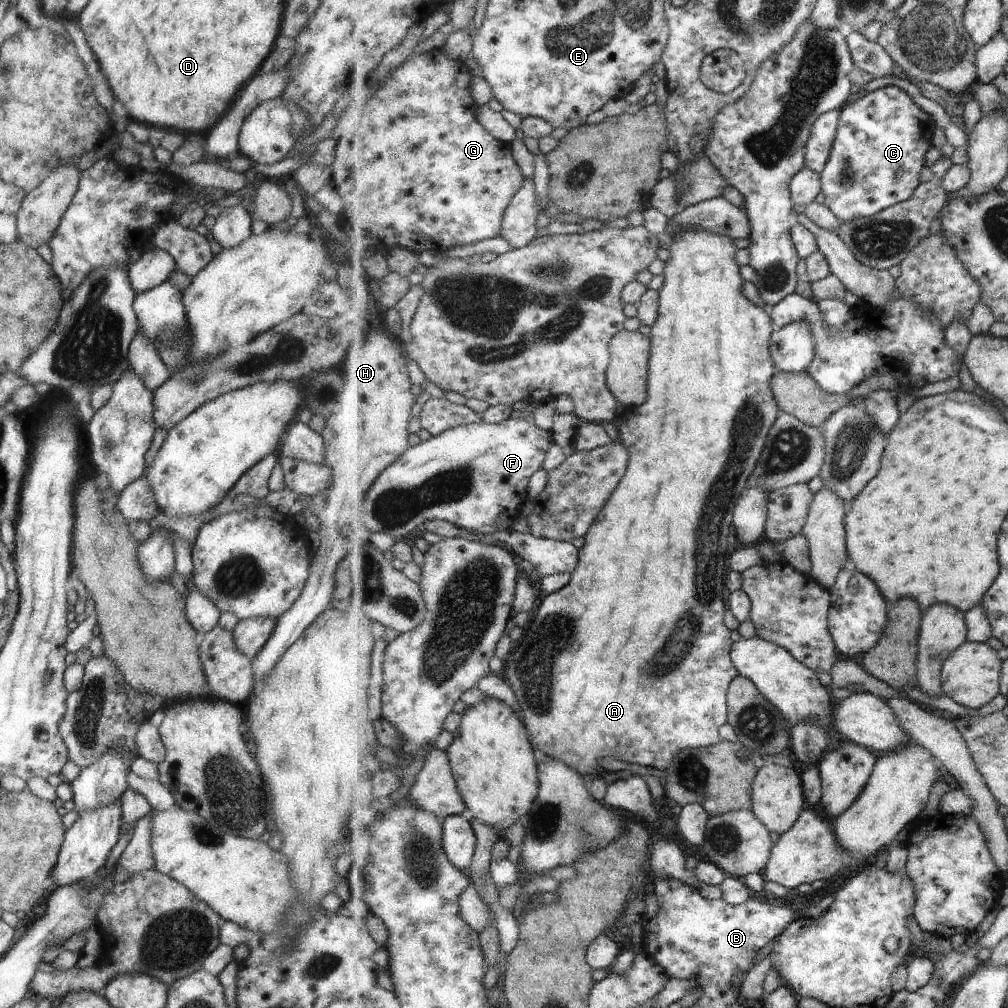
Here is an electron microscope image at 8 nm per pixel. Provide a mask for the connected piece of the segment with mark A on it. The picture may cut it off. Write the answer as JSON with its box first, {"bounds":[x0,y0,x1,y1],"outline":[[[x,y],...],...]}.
{"bounds":[503,231,780,777],"outline":[[[681,231],[673,236],[673,242],[669,244],[668,250],[670,252],[670,258],[665,262],[665,269],[663,272],[663,276],[665,277],[664,285],[659,291],[659,320],[657,320],[655,326],[651,327],[651,332],[653,332],[650,337],[653,338],[653,350],[651,350],[650,362],[651,396],[649,396],[649,400],[647,400],[645,406],[639,406],[635,412],[627,412],[624,418],[619,417],[616,422],[617,429],[619,430],[619,440],[623,440],[622,443],[627,444],[627,448],[631,448],[631,468],[627,470],[627,476],[623,478],[623,484],[618,484],[617,490],[619,490],[619,492],[614,492],[614,494],[611,495],[606,506],[603,507],[598,518],[595,519],[594,526],[591,527],[590,531],[584,536],[585,542],[583,546],[579,548],[579,566],[571,573],[571,582],[565,588],[553,594],[544,594],[542,596],[536,607],[533,619],[527,627],[523,629],[523,636],[517,640],[517,642],[512,642],[511,650],[504,658],[505,668],[503,677],[510,683],[511,688],[515,691],[519,699],[522,711],[524,712],[524,718],[526,719],[526,727],[529,730],[529,734],[531,734],[530,740],[532,744],[535,748],[544,752],[545,755],[562,760],[579,774],[585,774],[585,776],[600,777],[605,772],[605,770],[599,767],[600,760],[611,756],[617,756],[617,760],[625,760],[625,762],[631,762],[631,764],[640,764],[666,771],[678,756],[677,752],[679,752],[679,750],[685,751],[686,748],[702,749],[712,747],[718,742],[721,742],[720,728],[728,723],[730,712],[727,693],[730,690],[730,684],[740,675],[738,668],[733,666],[734,662],[731,658],[731,651],[734,646],[733,642],[731,642],[731,632],[729,632],[727,626],[723,624],[725,610],[727,610],[725,596],[723,596],[723,592],[725,592],[725,576],[728,576],[728,574],[725,574],[725,572],[727,572],[727,552],[729,552],[727,546],[729,546],[729,536],[731,536],[731,524],[733,524],[733,512],[735,512],[736,504],[738,503],[739,497],[745,493],[749,487],[748,482],[750,476],[753,474],[759,459],[762,458],[762,452],[766,447],[767,437],[770,435],[770,430],[774,427],[775,421],[778,419],[777,416],[779,416],[780,408],[778,407],[778,402],[772,389],[772,380],[778,369],[773,360],[772,352],[770,351],[771,339],[776,327],[774,320],[765,312],[765,309],[757,307],[751,300],[747,300],[747,298],[741,294],[741,286],[743,286],[744,280],[743,276],[741,276],[741,270],[739,270],[740,266],[735,262],[737,246],[733,244],[731,237],[724,237],[717,233],[710,233],[707,231]]]}

